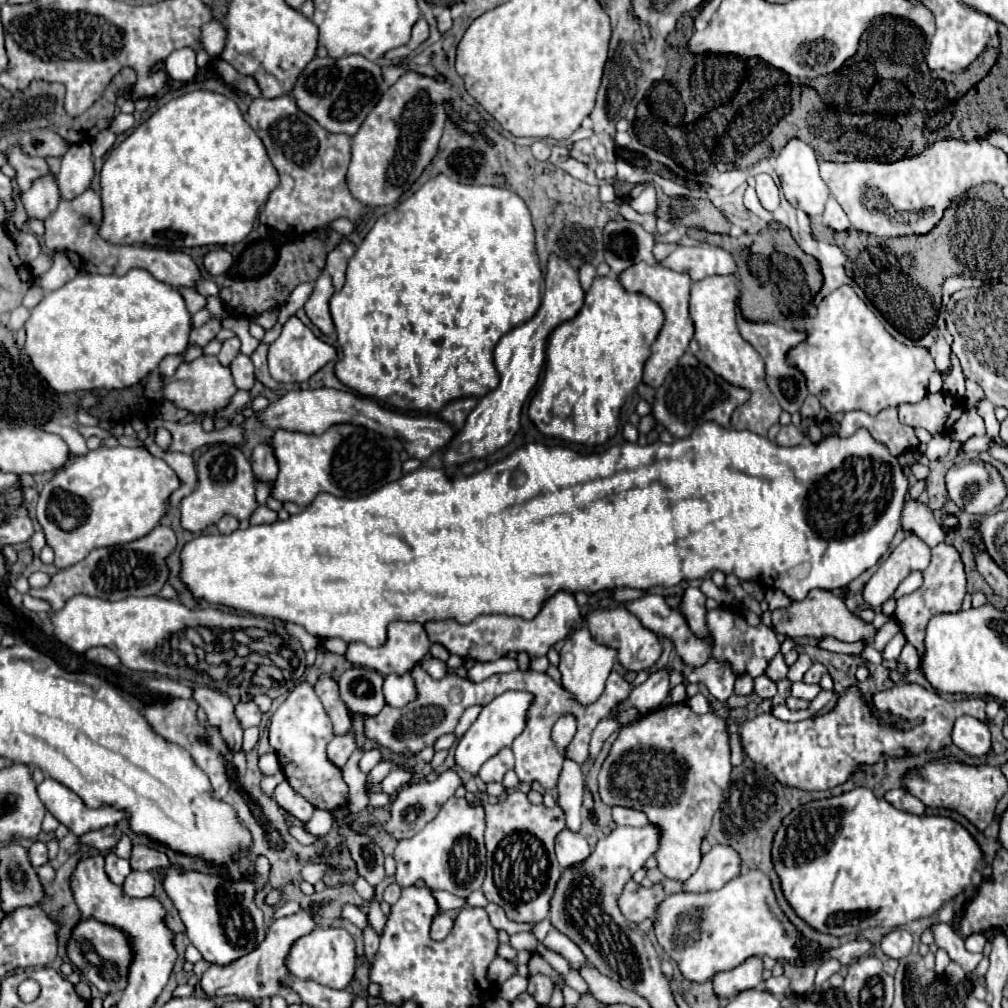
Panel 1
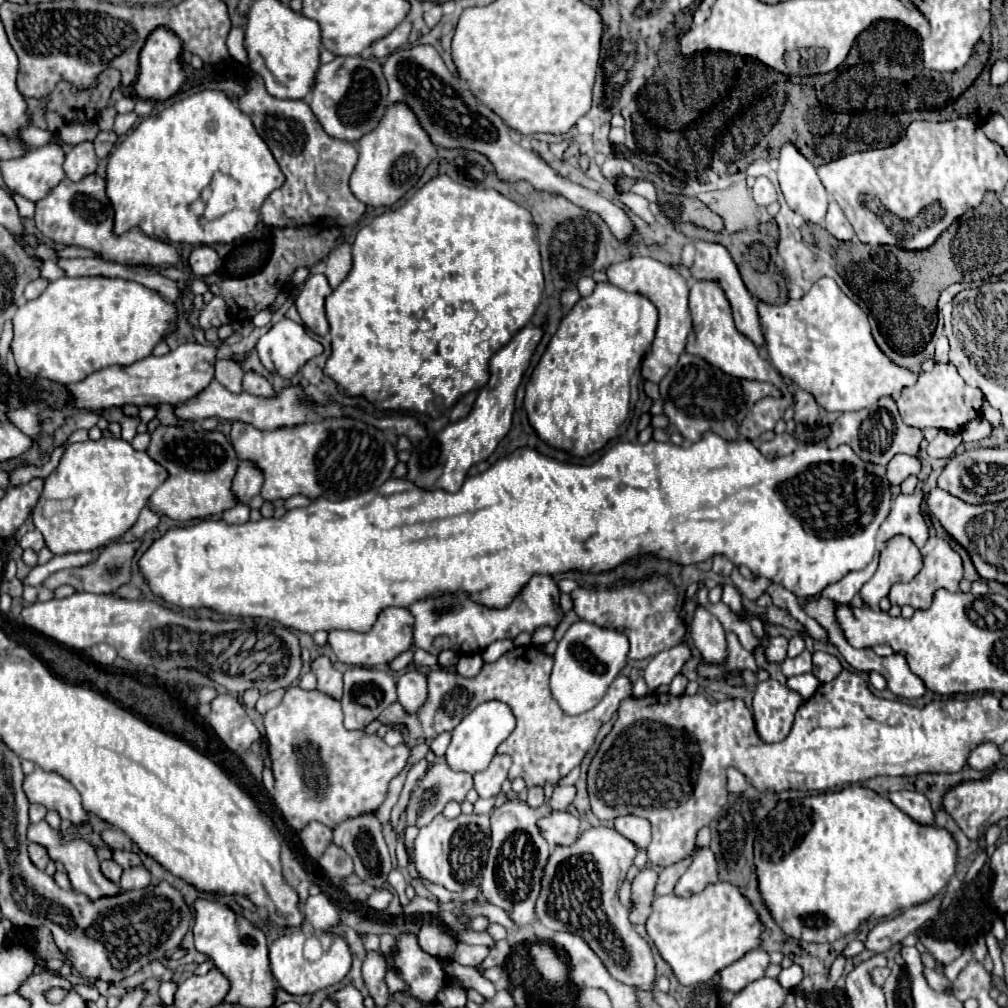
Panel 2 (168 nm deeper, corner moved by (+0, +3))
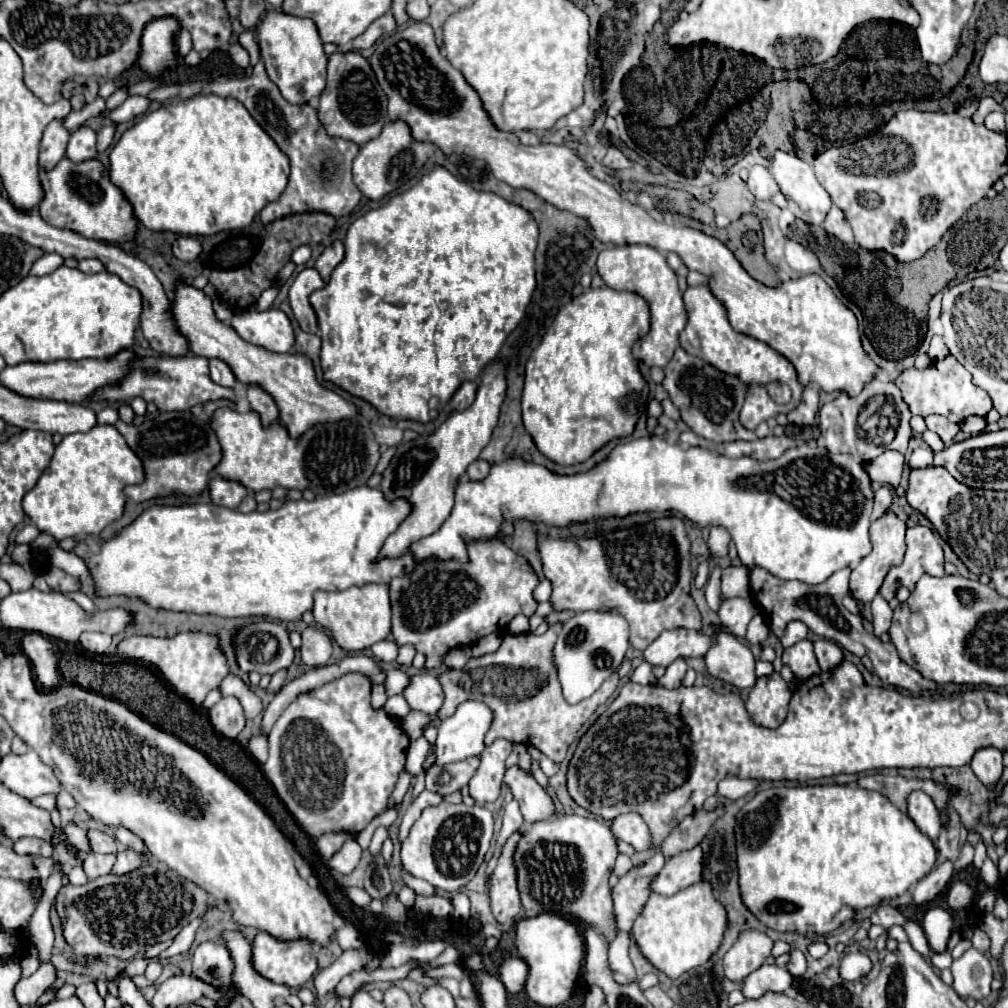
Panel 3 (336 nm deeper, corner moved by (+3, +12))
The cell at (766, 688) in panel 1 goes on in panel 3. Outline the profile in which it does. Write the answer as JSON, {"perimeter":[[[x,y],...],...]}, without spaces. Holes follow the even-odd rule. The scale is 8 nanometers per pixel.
{"perimeter":[[[773,673],[757,679],[747,701],[747,711],[759,725],[773,729],[785,721],[789,699],[791,691],[787,683],[779,673]]]}

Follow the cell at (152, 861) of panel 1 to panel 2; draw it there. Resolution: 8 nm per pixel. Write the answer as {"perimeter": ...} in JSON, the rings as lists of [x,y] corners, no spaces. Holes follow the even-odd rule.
{"perimeter":[[[114,850],[114,860],[122,868],[132,868],[132,866],[142,866],[142,858],[136,852],[126,852],[126,850]]]}

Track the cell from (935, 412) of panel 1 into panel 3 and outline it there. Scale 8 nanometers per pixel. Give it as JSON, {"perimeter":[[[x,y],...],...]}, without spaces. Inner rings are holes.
{"perimeter":[[[945,357],[943,361],[933,363],[931,367],[919,371],[919,369],[905,369],[897,377],[897,387],[901,389],[901,395],[905,403],[911,407],[913,415],[945,415],[953,423],[961,423],[971,415],[985,417],[991,411],[991,397],[971,381],[971,373],[953,357]]]}

